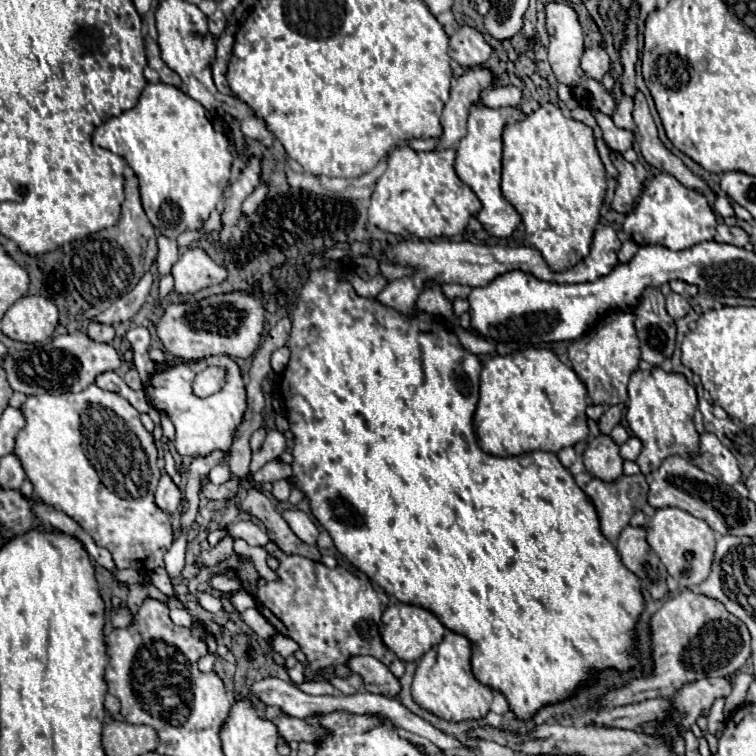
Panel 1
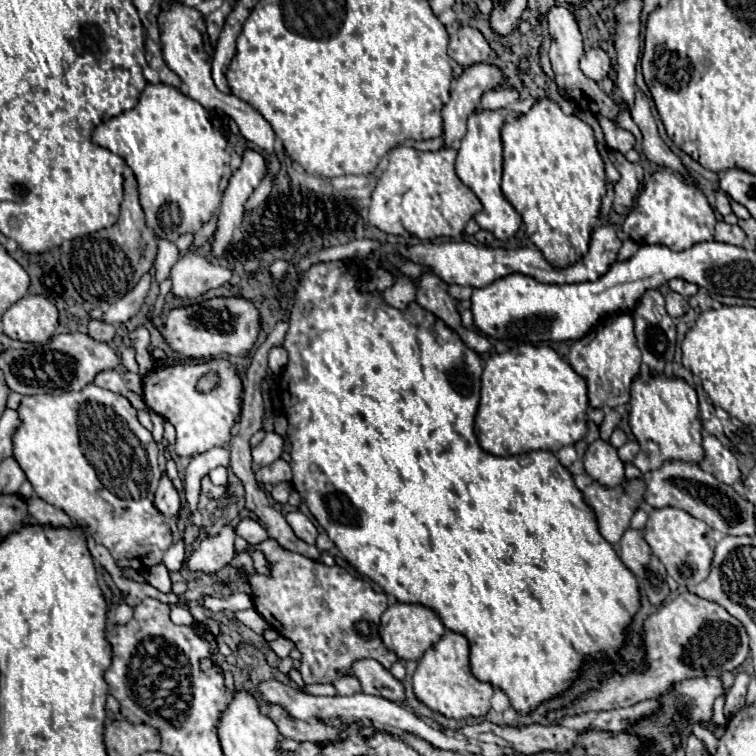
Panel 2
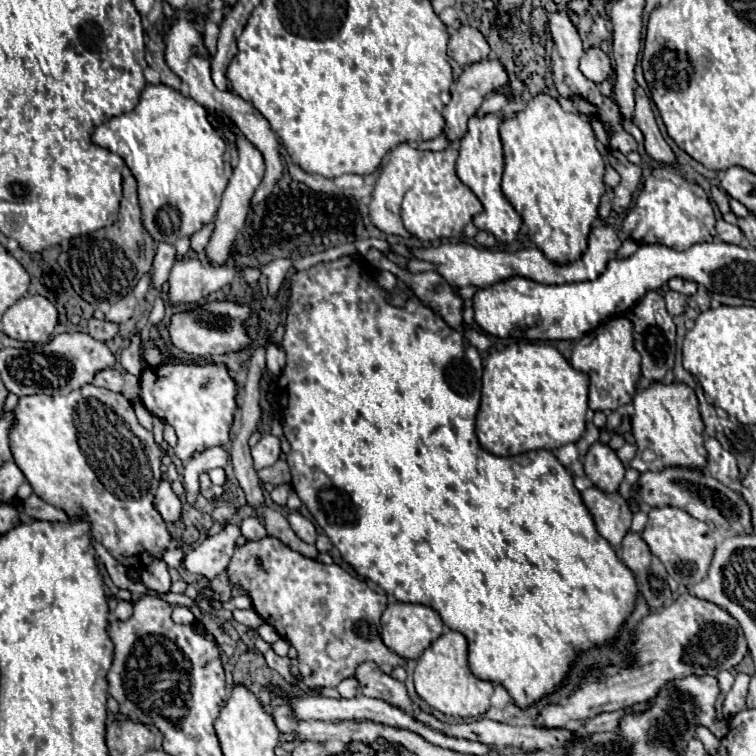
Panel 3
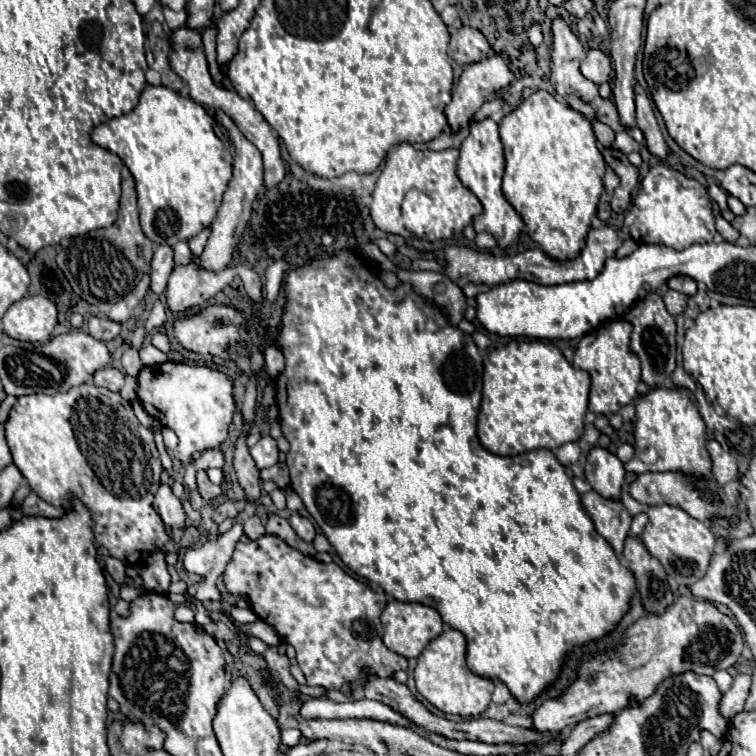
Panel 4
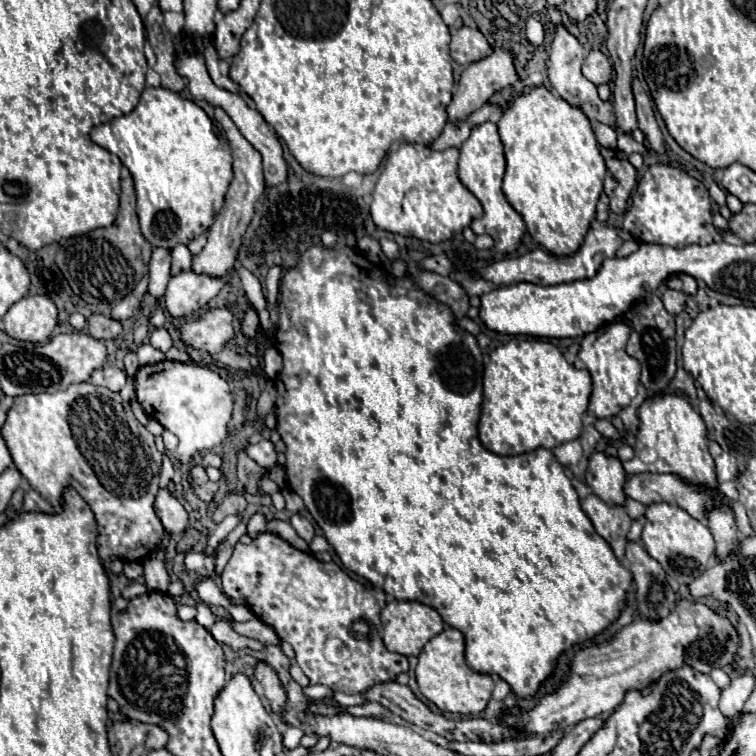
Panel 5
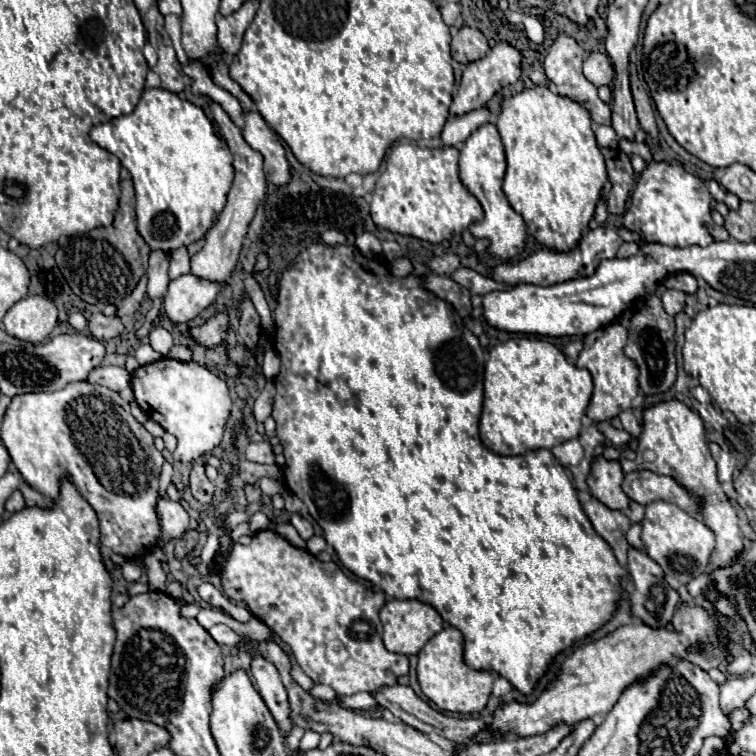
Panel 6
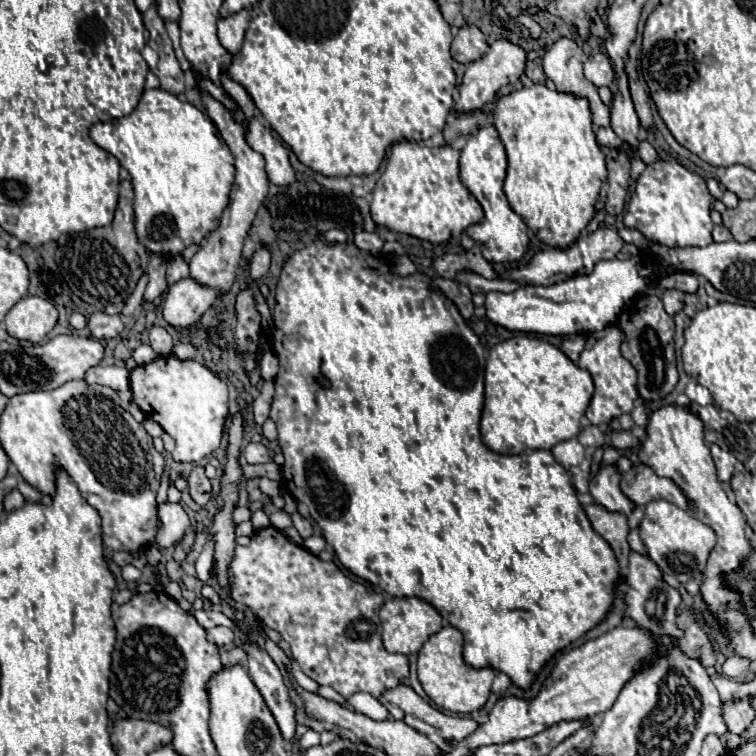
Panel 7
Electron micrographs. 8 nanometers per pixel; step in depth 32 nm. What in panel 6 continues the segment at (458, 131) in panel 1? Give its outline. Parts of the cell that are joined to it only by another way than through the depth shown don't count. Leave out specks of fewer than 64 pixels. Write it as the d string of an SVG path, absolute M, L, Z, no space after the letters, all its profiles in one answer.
M496 44L488 56L466 66L460 86L458 86L458 94L454 96L454 100L450 104L450 114L464 116L472 110L482 108L498 90L514 84L518 78L520 78L520 52L516 48L512 48L510 44Z

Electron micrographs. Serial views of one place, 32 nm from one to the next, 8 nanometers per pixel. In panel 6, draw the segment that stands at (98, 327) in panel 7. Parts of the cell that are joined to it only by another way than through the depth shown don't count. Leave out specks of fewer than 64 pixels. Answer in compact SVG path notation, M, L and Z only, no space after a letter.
M103 313L91 315L88 326L91 336L98 340L110 340L119 336L124 330L117 316L106 316Z

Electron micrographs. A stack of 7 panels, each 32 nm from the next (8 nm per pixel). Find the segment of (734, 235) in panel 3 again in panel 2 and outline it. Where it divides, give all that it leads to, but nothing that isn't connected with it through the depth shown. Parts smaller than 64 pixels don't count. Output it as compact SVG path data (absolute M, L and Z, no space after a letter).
M719 220L715 226L715 240L718 242L726 242L726 244L734 244L734 246L742 246L746 240L746 234L740 226L730 226L724 220Z

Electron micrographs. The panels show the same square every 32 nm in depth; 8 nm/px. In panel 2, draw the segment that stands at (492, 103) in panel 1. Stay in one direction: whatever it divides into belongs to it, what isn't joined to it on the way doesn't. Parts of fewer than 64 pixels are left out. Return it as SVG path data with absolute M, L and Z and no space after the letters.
M496 88L496 90L488 90L482 96L480 108L482 110L498 110L504 108L508 104L514 104L518 98L518 92L514 88Z

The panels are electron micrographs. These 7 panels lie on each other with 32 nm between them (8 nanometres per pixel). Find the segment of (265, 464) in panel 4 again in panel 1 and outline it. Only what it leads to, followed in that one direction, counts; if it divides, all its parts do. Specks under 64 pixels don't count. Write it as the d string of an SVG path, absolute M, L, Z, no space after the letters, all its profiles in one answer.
M270 430L268 436L266 436L266 442L262 446L262 450L252 456L250 472L258 472L266 462L272 462L274 458L278 458L284 450L286 450L286 438L284 438L284 434L278 432L278 430Z

